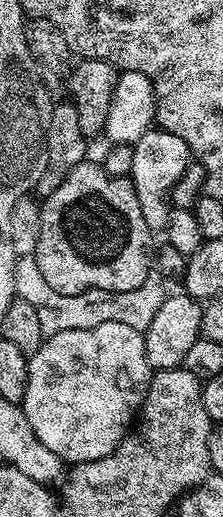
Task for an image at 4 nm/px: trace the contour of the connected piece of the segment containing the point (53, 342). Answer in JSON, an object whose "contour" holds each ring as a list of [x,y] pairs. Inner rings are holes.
{"contour":[[[99,323],[99,327],[63,331],[46,339],[28,358],[27,391],[20,406],[31,423],[31,431],[39,435],[43,447],[51,447],[61,460],[73,465],[103,459],[129,436],[135,418],[145,403],[151,370],[145,354],[145,334],[127,323]]]}

